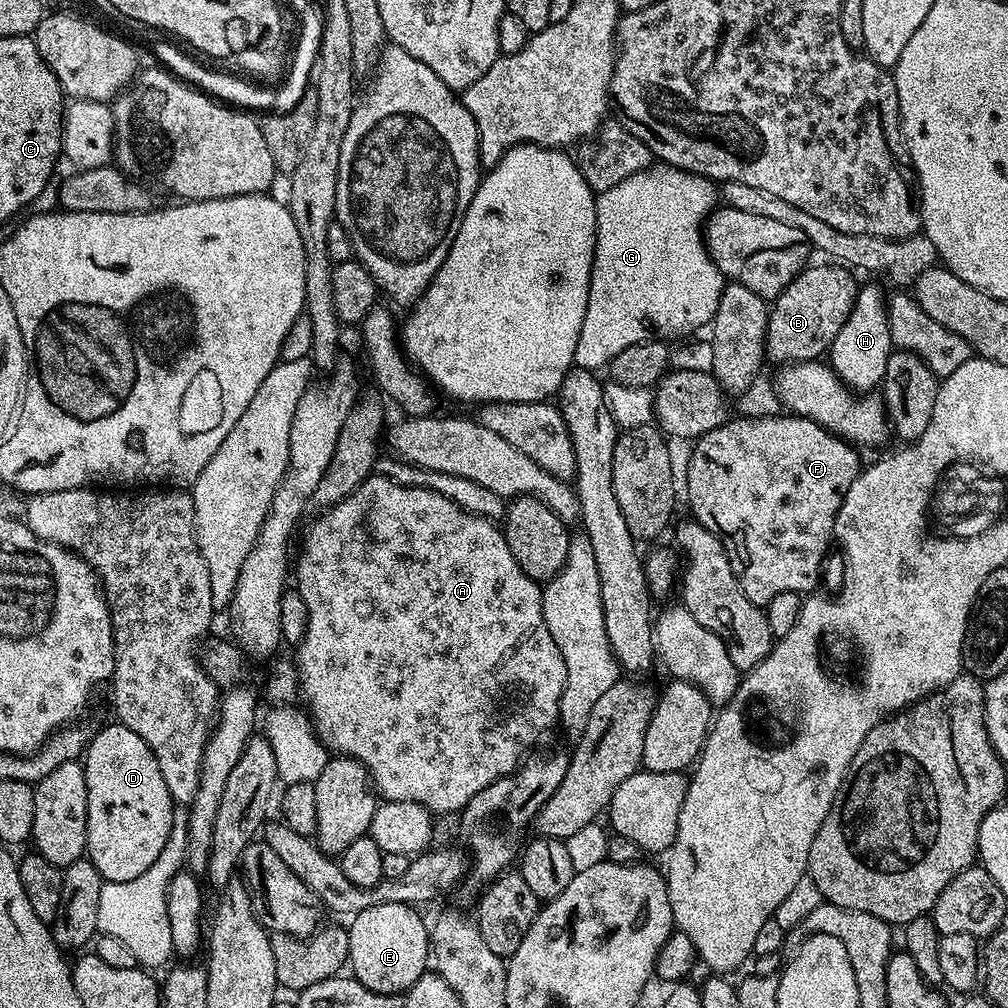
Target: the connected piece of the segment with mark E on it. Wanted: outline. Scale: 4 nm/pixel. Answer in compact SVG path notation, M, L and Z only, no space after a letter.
M379 904L351 917L348 964L351 975L362 986L382 994L403 994L429 967L430 928L416 912L415 907L406 904Z

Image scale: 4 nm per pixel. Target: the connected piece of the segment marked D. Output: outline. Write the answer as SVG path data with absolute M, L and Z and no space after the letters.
M111 722L101 732L97 731L88 742L86 755L83 757L86 774L86 798L88 799L88 851L87 859L94 862L98 874L107 883L130 882L130 878L138 878L150 866L162 850L169 847L172 836L172 795L166 790L166 781L162 778L162 770L158 770L158 758L130 730L119 722Z

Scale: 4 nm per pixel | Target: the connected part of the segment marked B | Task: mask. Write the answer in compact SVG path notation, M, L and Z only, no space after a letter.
M824 262L828 264L816 264L805 266L799 274L794 277L782 290L782 294L771 301L768 314L768 333L764 339L766 345L766 356L772 360L776 366L786 364L801 364L807 360L820 360L829 351L834 338L838 337L838 332L846 323L846 318L850 317L850 312L854 309L855 298L858 289L858 281L852 276L845 265L835 262Z

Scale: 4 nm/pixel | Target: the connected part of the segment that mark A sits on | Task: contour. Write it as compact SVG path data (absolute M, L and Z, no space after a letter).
M373 474L364 480L358 486L358 490L354 490L346 498L342 498L342 502L338 502L333 508L325 508L319 513L320 516L308 528L308 533L304 536L304 549L300 552L300 561L294 564L294 588L300 593L302 602L306 602L306 610L308 611L308 621L306 622L306 634L302 638L300 644L295 645L294 665L296 673L299 676L299 699L304 699L307 715L310 717L311 725L315 729L317 738L325 745L329 753L339 754L341 756L350 756L358 761L368 772L369 781L377 793L384 800L397 800L398 802L414 802L420 804L423 808L427 808L433 814L439 812L459 813L470 802L470 798L474 798L474 794L478 794L478 790L482 790L486 786L490 786L498 778L509 776L510 773L516 771L525 759L526 753L524 748L528 748L543 732L548 732L553 727L557 727L560 718L560 699L562 698L562 690L566 686L566 662L562 662L562 654L558 650L558 646L554 646L554 638L550 638L550 630L546 630L546 622L542 614L542 598L544 593L541 585L537 581L531 580L522 570L522 566L518 566L518 562L514 562L514 554L510 554L510 546L506 546L506 538L503 531L499 527L496 528L491 519L487 516L476 516L473 512L468 512L465 508L460 508L450 498L446 498L442 494L438 494L429 488L416 488L411 482L407 484L399 484L394 482L391 475Z

